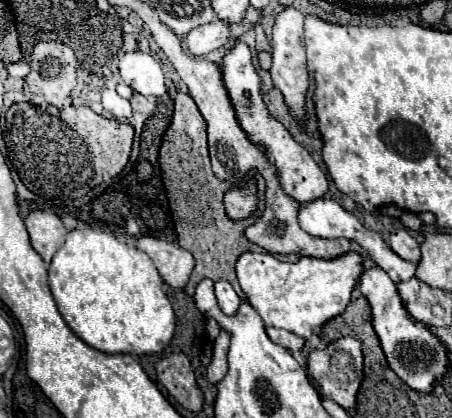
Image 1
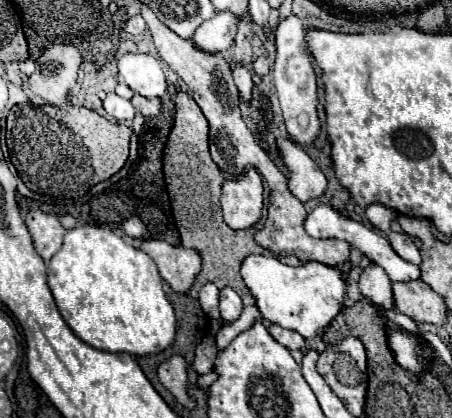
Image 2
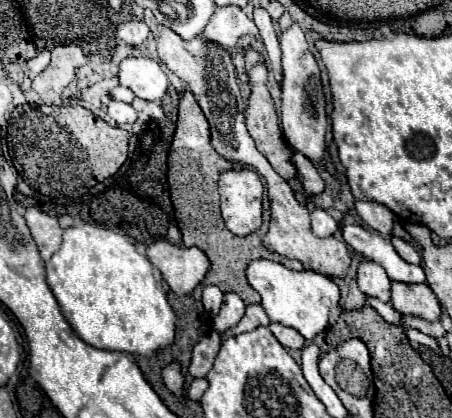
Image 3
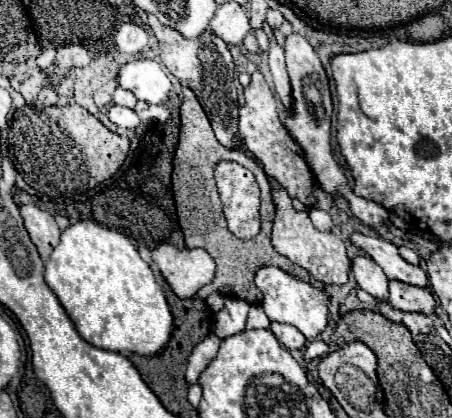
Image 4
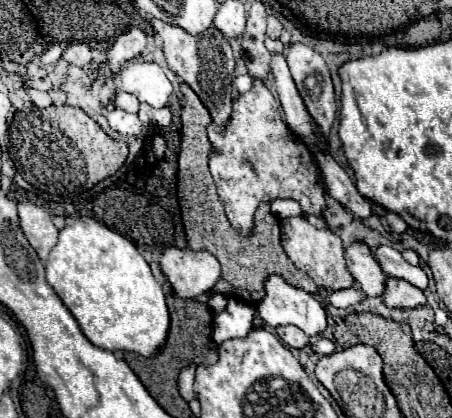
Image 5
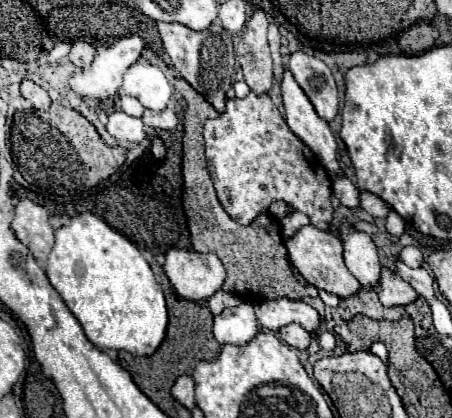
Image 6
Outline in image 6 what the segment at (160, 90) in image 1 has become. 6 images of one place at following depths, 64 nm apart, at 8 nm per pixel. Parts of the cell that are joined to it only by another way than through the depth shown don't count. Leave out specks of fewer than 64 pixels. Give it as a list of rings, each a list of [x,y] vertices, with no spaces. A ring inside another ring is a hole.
[[[136,62],[124,74],[124,92],[138,98],[144,108],[160,112],[168,106],[174,94],[174,86],[166,80],[158,66]]]

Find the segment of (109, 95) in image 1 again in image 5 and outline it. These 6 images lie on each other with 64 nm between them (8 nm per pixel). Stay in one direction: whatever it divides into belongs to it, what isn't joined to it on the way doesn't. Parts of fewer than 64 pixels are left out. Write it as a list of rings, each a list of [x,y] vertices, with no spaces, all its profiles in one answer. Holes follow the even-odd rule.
[[[114,108],[108,112],[108,124],[114,132],[130,138],[130,136],[138,136],[140,130],[142,130],[142,122],[138,120],[136,114],[130,114],[130,112],[124,112],[120,108]]]

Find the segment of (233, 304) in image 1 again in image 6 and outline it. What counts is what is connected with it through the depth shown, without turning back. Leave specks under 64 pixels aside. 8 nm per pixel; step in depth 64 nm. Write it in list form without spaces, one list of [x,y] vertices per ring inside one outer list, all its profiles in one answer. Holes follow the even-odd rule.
[[[244,302],[236,308],[224,308],[214,316],[212,334],[220,344],[244,346],[252,342],[258,332],[258,320],[250,302]]]

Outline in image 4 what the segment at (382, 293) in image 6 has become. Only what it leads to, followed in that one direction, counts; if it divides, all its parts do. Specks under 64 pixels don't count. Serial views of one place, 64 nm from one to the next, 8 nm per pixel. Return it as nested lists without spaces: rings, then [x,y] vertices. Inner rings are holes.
[[[390,280],[388,288],[390,288],[390,296],[388,296],[386,302],[396,310],[430,314],[436,306],[428,288],[404,284],[404,282],[398,282],[398,280]]]

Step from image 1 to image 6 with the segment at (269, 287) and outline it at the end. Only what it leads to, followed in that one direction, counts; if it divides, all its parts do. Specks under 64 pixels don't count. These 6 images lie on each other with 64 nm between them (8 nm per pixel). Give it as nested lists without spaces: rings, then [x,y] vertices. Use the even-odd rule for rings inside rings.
[[[280,298],[280,300],[266,300],[256,306],[256,316],[266,330],[280,330],[282,326],[288,326],[292,322],[300,324],[308,332],[316,332],[320,328],[320,316],[318,312],[302,302],[302,300],[290,300],[290,298]]]

